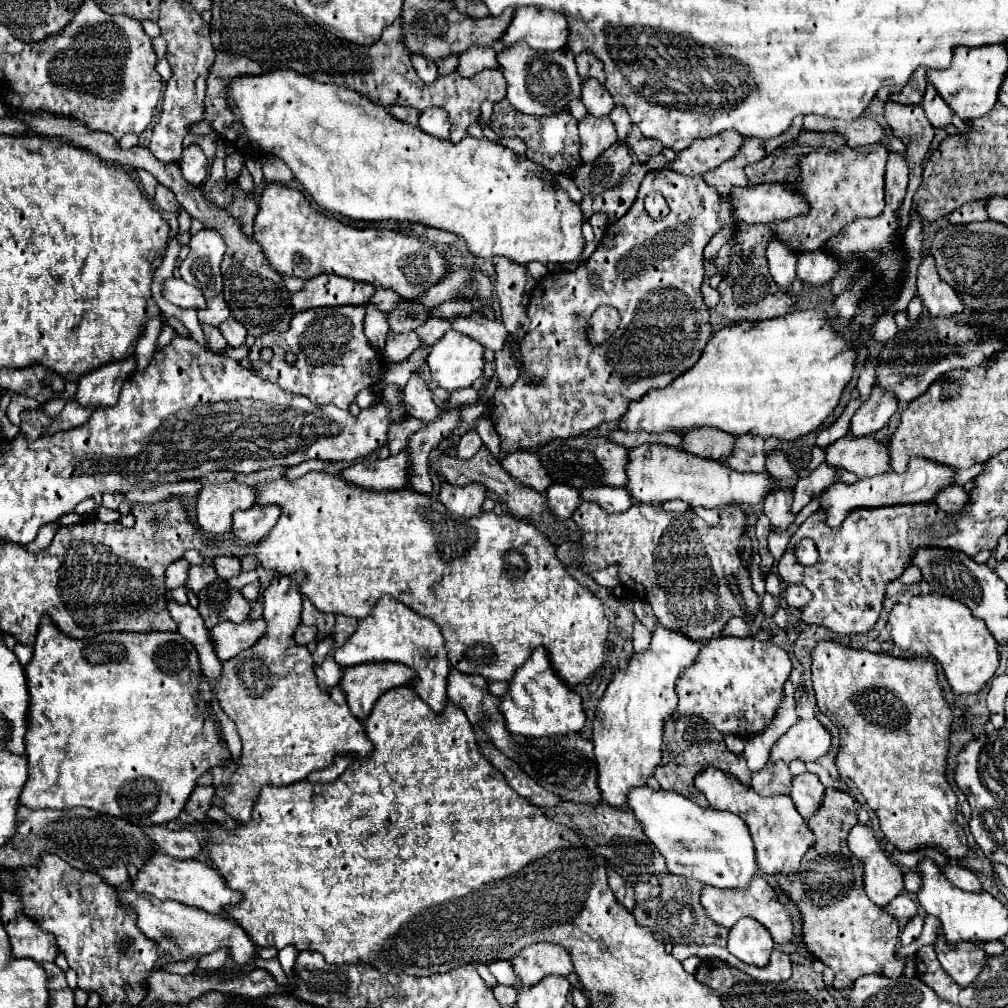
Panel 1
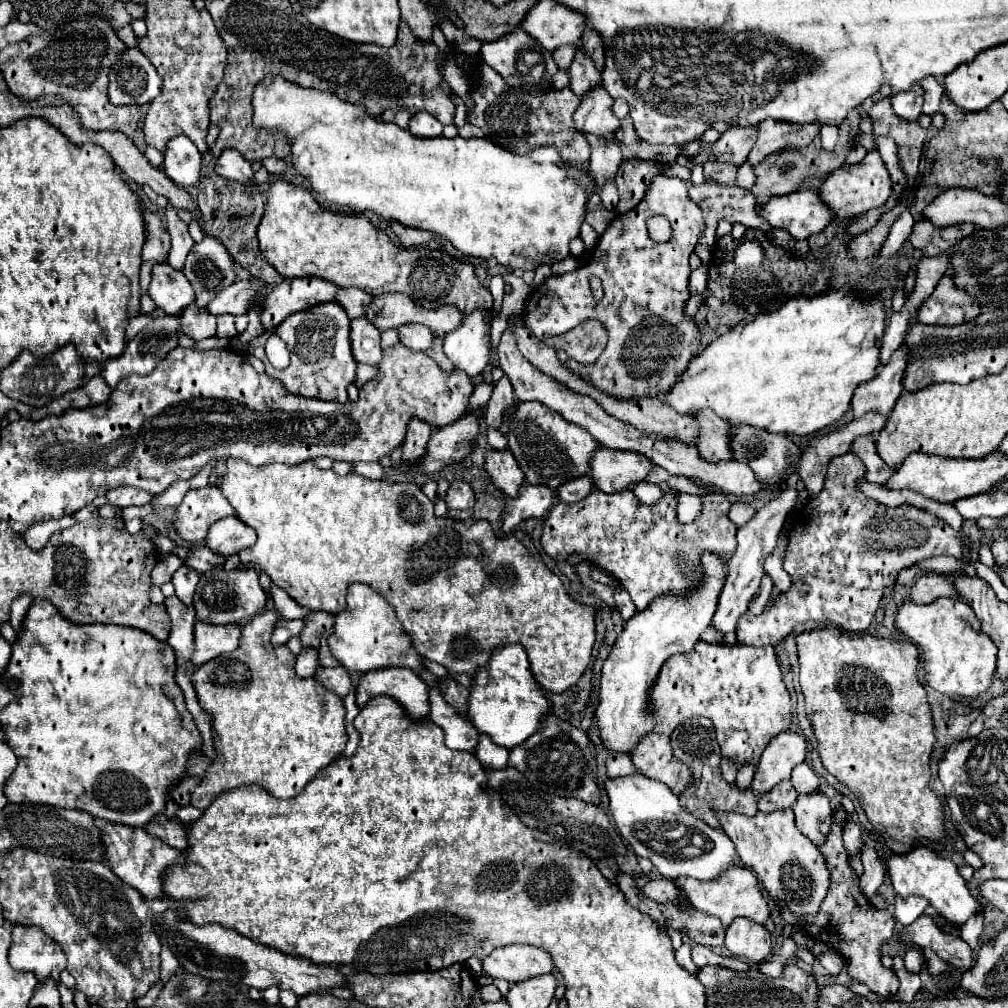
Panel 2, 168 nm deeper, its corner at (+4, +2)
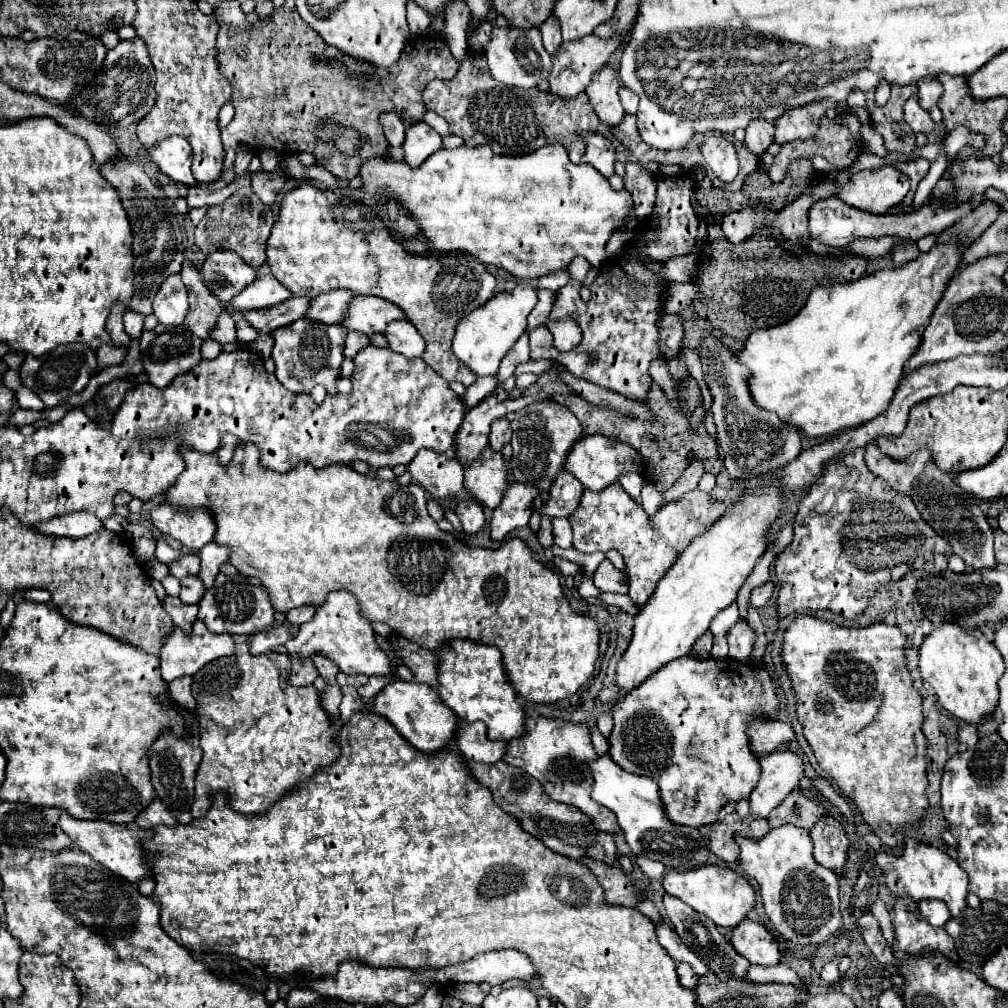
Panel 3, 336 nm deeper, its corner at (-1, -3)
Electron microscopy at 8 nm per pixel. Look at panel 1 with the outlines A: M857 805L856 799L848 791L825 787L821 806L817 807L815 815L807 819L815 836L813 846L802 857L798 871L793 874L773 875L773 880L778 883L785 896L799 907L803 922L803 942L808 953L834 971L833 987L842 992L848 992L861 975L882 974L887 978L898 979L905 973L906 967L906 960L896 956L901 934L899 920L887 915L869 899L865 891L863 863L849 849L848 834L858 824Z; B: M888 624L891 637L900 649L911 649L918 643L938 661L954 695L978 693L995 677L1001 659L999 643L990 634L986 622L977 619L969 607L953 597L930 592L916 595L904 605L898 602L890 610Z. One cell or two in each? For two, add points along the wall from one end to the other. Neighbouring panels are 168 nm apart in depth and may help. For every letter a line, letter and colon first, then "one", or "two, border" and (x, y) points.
A: one
B: one

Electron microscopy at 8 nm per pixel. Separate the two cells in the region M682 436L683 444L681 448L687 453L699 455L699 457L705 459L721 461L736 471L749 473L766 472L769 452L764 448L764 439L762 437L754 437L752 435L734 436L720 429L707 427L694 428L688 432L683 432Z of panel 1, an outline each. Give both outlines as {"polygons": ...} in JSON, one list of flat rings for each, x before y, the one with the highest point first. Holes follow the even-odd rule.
{"polygons":[[[694,428,683,432,681,448,687,453,699,455,705,459,727,461,734,453,735,436,720,429]],[[752,435,735,436,734,453,730,460,723,461,731,469,749,473,765,473,769,452,764,448,764,439]]]}

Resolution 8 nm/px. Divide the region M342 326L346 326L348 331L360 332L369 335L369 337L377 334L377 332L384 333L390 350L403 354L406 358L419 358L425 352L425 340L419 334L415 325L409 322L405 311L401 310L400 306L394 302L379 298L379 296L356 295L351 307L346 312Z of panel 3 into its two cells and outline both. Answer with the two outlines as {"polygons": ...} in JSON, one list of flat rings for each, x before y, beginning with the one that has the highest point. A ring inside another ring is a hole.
{"polygons":[[[356,295,342,326,348,331,356,331,363,334,375,335,384,333,391,322,405,320,407,316,400,306,372,295]],[[409,319,391,322,384,330,390,350,406,358,419,358,425,352,426,343]]]}

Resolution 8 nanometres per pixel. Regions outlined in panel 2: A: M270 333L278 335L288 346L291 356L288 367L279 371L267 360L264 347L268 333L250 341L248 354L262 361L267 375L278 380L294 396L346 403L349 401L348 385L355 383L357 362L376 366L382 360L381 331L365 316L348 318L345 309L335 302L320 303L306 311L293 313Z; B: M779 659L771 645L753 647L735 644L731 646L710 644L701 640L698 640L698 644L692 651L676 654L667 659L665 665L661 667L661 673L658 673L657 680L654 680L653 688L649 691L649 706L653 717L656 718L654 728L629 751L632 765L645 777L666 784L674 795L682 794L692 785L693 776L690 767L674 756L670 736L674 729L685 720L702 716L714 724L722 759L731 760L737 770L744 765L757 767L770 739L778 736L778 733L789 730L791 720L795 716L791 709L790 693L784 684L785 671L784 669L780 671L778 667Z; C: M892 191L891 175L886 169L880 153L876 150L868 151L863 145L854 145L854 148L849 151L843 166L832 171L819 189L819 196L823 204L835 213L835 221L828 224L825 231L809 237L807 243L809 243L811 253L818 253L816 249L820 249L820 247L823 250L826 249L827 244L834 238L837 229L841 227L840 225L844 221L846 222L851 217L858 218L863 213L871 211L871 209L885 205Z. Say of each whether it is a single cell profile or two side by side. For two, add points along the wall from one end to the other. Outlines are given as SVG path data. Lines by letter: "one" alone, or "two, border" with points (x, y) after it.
A: two, border (351, 319), (349, 321), (349, 344), (356, 362)
B: one
C: two, border (869, 151), (859, 162), (843, 166)

